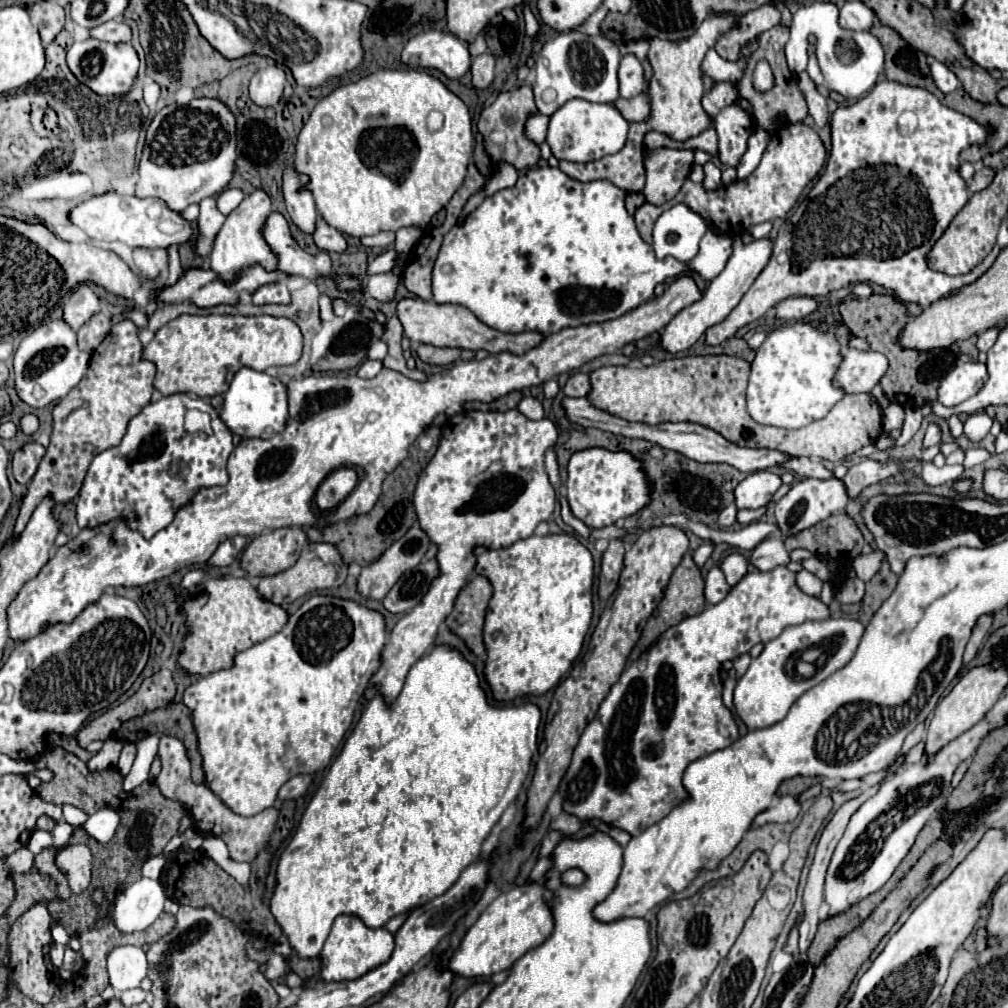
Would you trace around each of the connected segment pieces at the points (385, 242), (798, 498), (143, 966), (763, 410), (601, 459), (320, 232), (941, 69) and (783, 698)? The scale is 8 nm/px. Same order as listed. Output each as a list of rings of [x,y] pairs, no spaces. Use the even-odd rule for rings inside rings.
[[[391,231],[377,233],[377,235],[373,235],[373,237],[363,237],[363,239],[361,239],[361,243],[363,243],[365,247],[381,247],[381,249],[391,247],[393,241],[395,241],[395,233],[391,233]]]
[[[829,477],[829,479],[801,479],[797,483],[793,483],[793,487],[789,489],[789,493],[785,497],[781,497],[775,505],[775,521],[785,535],[793,535],[797,531],[803,531],[823,519],[827,519],[833,513],[839,513],[845,509],[845,505],[849,503],[849,495],[845,491],[845,483],[837,477]]]
[[[125,945],[117,947],[107,957],[107,969],[111,985],[117,993],[127,991],[129,987],[139,987],[141,981],[147,977],[147,957],[141,947]]]
[[[797,321],[791,325],[777,327],[767,335],[751,363],[751,377],[747,387],[747,411],[757,423],[775,425],[783,429],[797,429],[815,419],[825,417],[827,411],[845,395],[841,389],[833,387],[833,375],[841,363],[839,343],[833,335],[833,325],[835,321],[829,321],[829,331],[821,333],[815,329],[815,325]]]
[[[605,447],[575,451],[567,465],[567,501],[573,515],[589,529],[627,519],[649,505],[649,479],[645,479],[645,467],[641,467],[641,459],[629,455],[629,451],[605,451]]]
[[[321,217],[317,221],[317,229],[313,233],[313,241],[315,241],[315,245],[319,249],[329,251],[329,253],[345,253],[347,251],[345,237],[337,229],[329,227]]]
[[[933,61],[933,63],[931,63],[931,75],[933,75],[935,85],[939,87],[941,93],[951,93],[951,91],[955,91],[955,89],[959,87],[959,79],[955,77],[955,73],[949,71],[949,69],[947,69],[943,63],[939,63],[939,61]]]
[[[823,619],[787,627],[779,637],[765,643],[761,655],[751,661],[747,673],[737,681],[733,693],[737,717],[747,725],[747,729],[763,729],[781,721],[787,715],[789,707],[795,703],[795,699],[799,699],[807,689],[827,679],[833,671],[841,669],[853,657],[863,631],[863,623],[855,619]],[[811,647],[821,649],[821,655],[813,663],[817,671],[811,677],[801,677],[797,673],[797,661],[801,661],[801,655]]]

